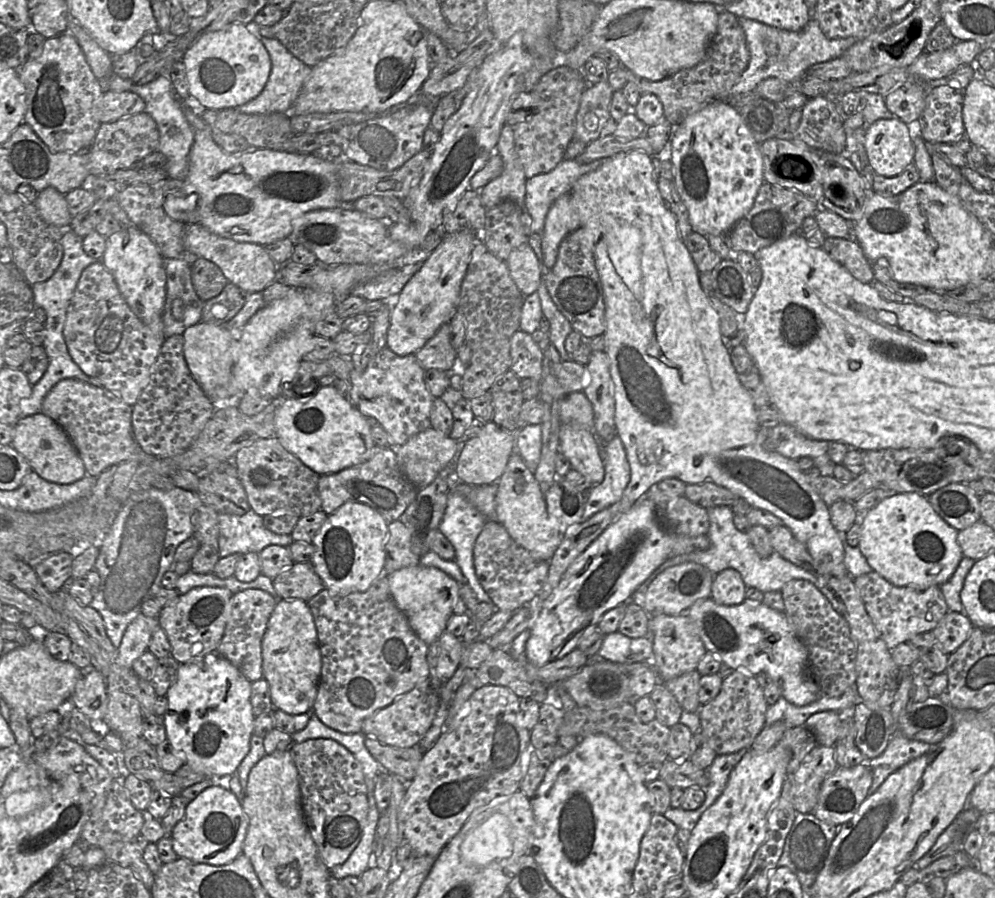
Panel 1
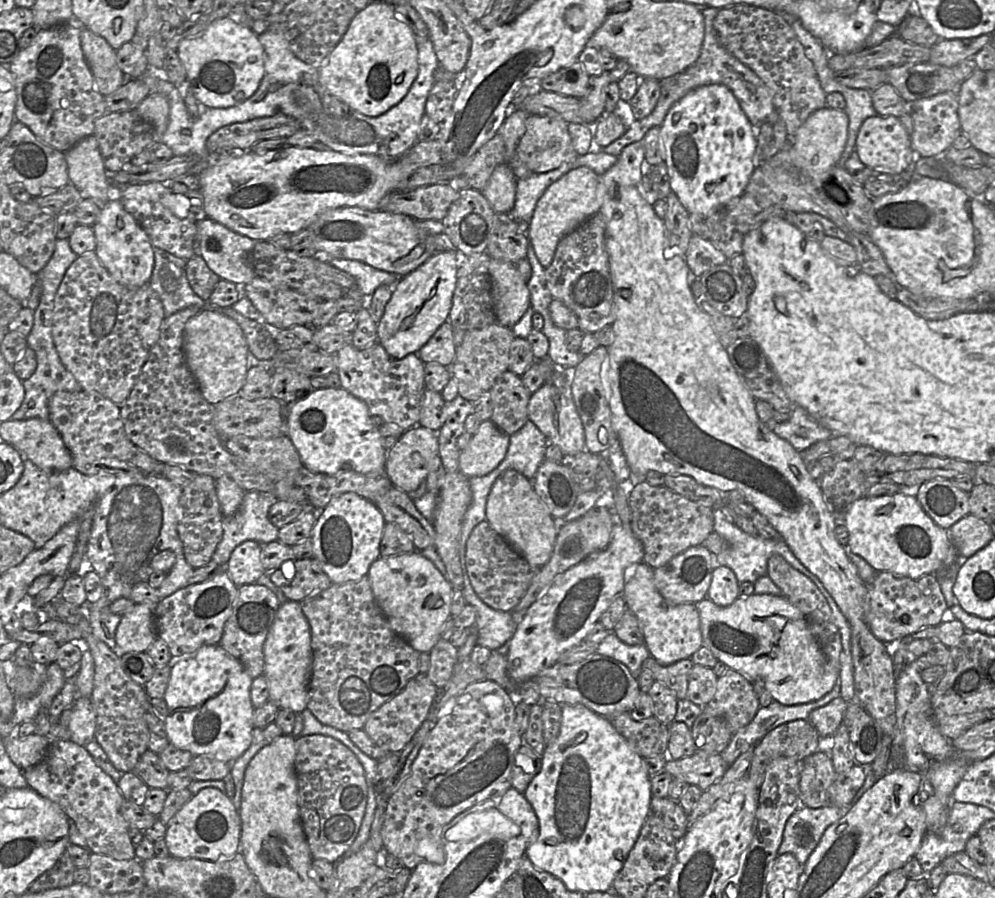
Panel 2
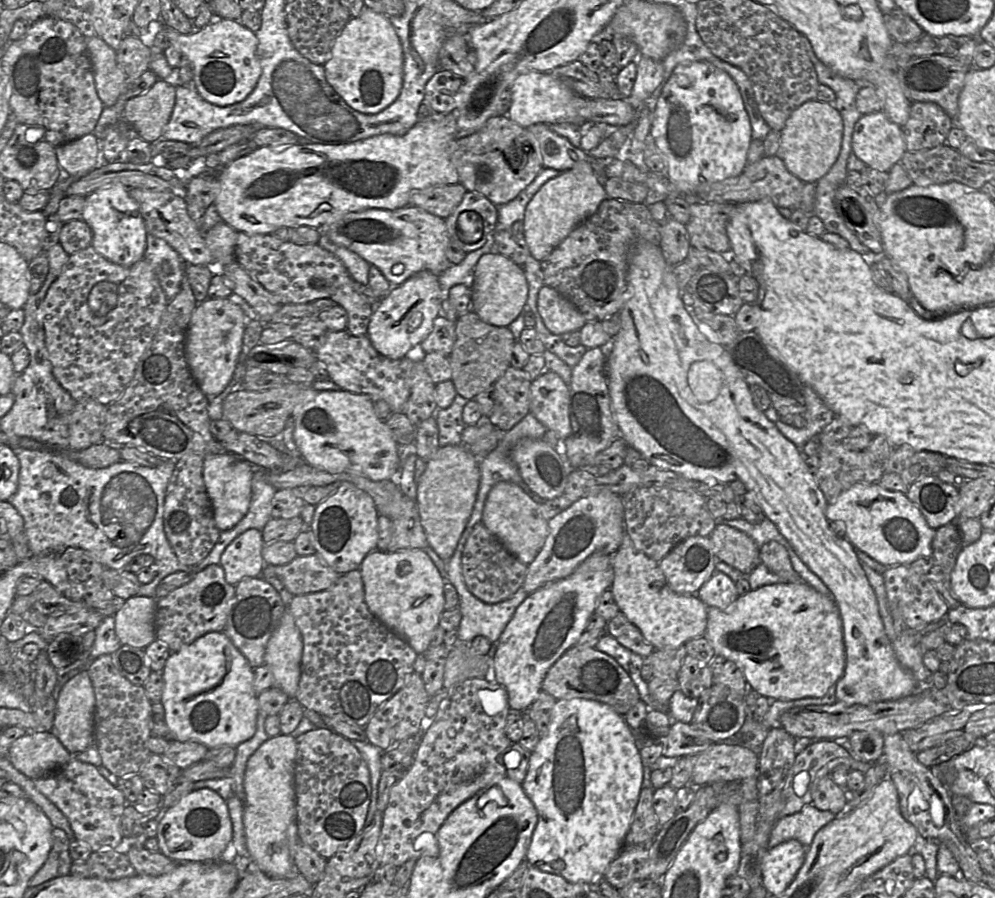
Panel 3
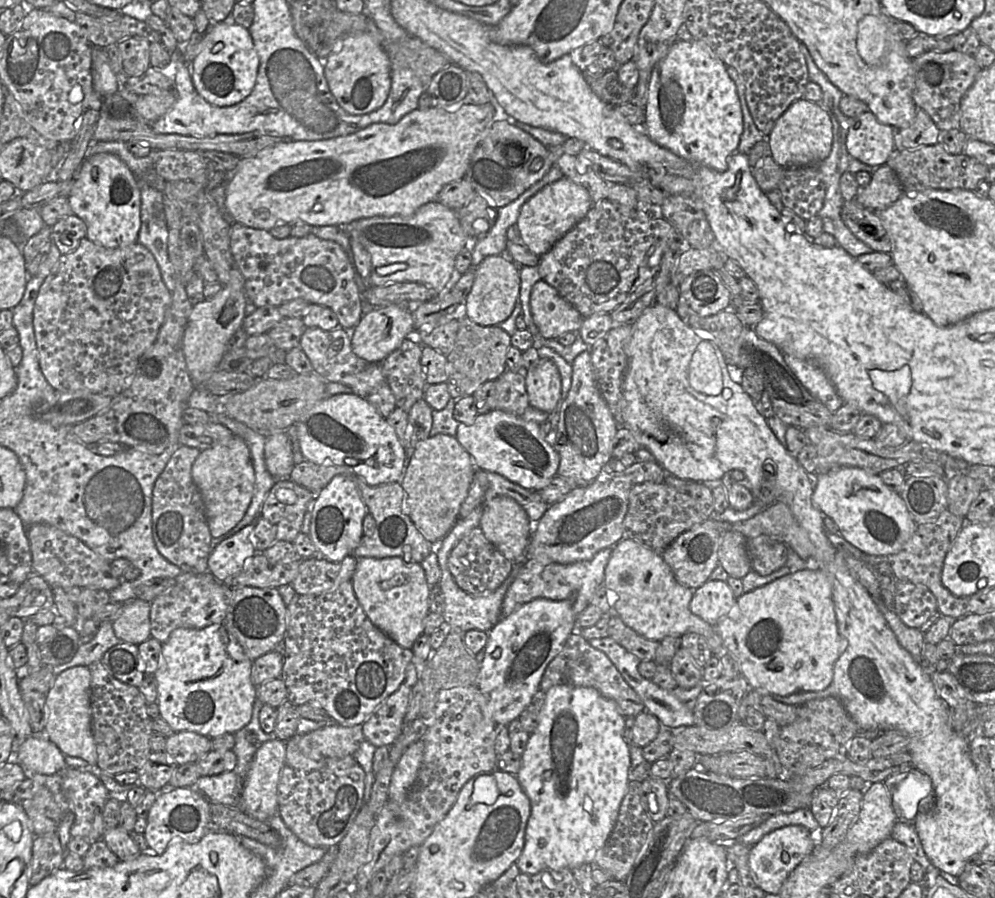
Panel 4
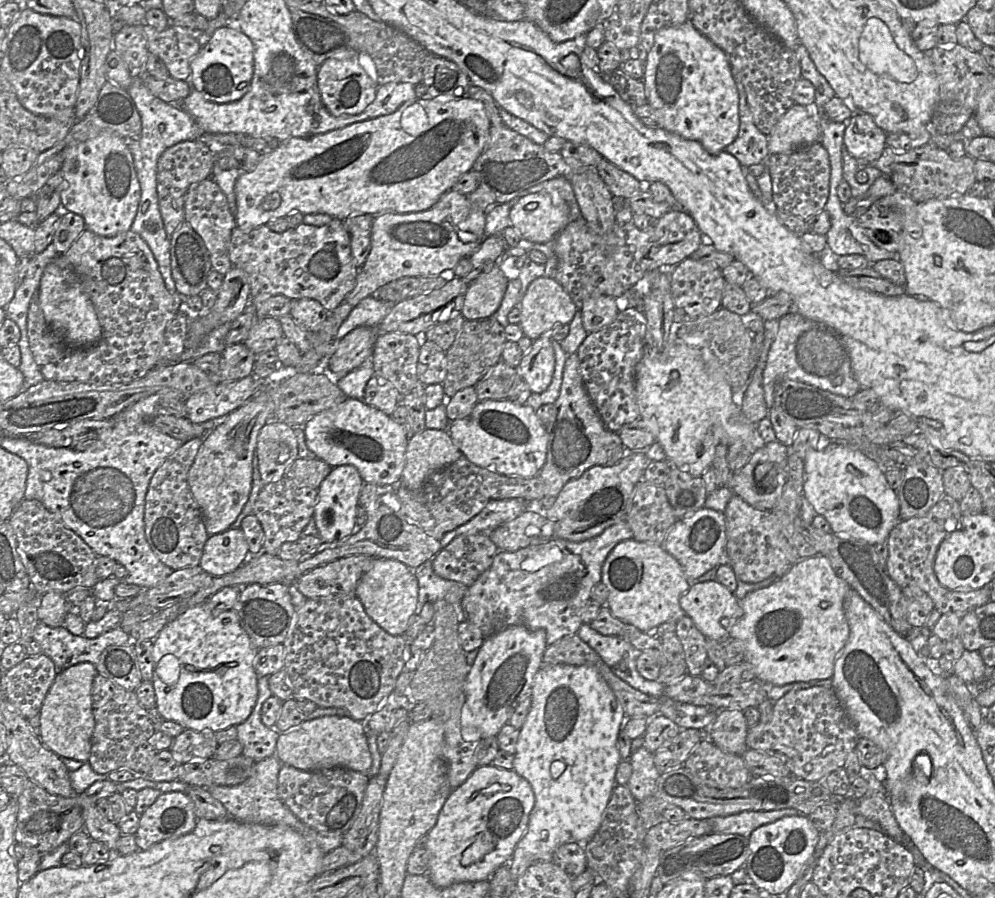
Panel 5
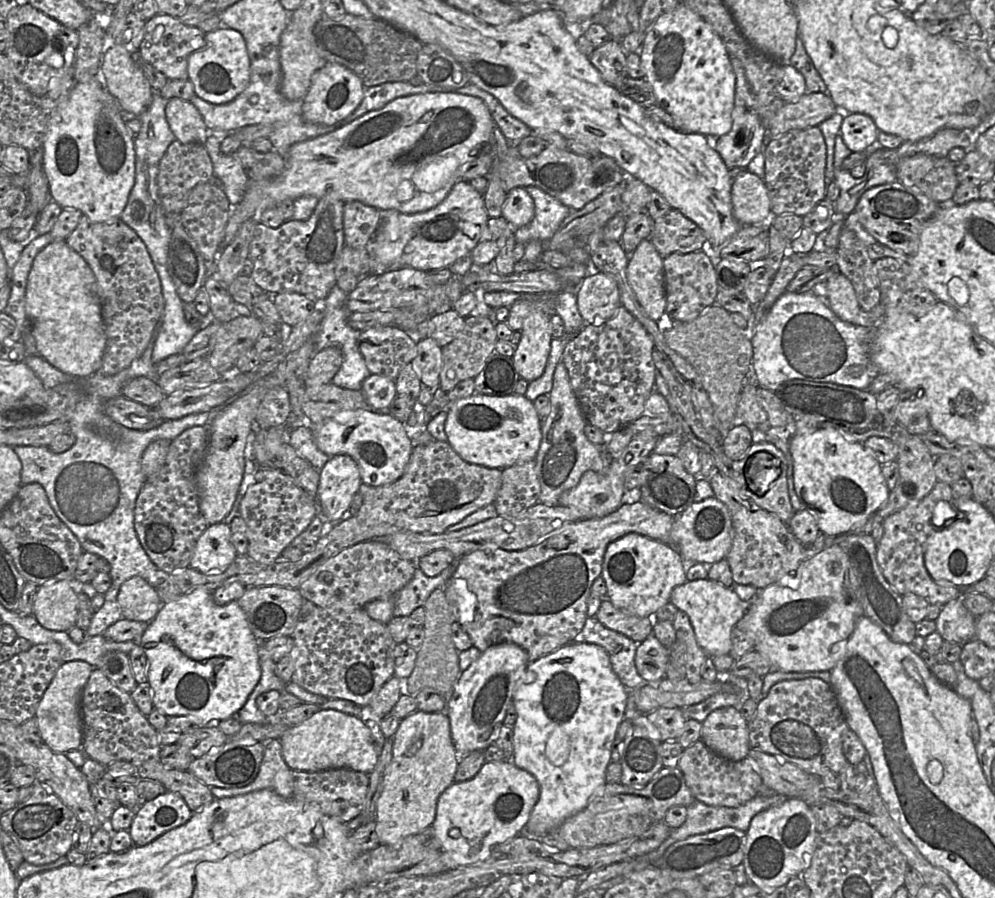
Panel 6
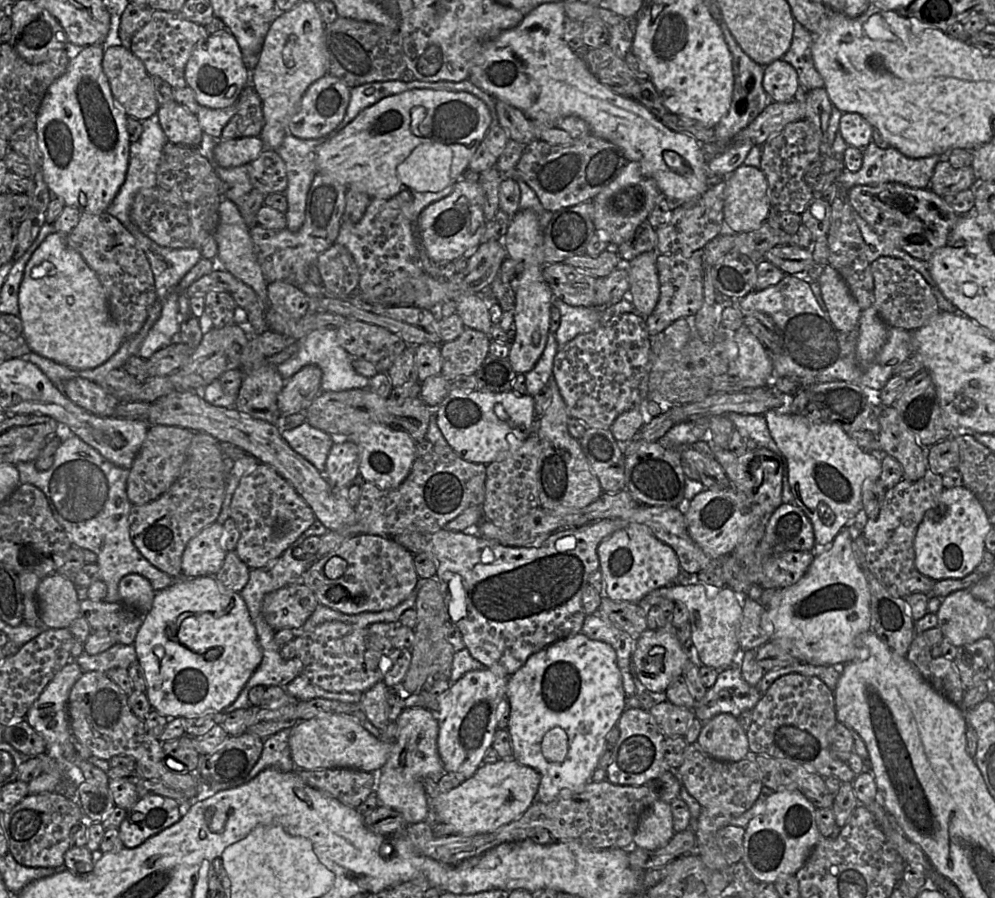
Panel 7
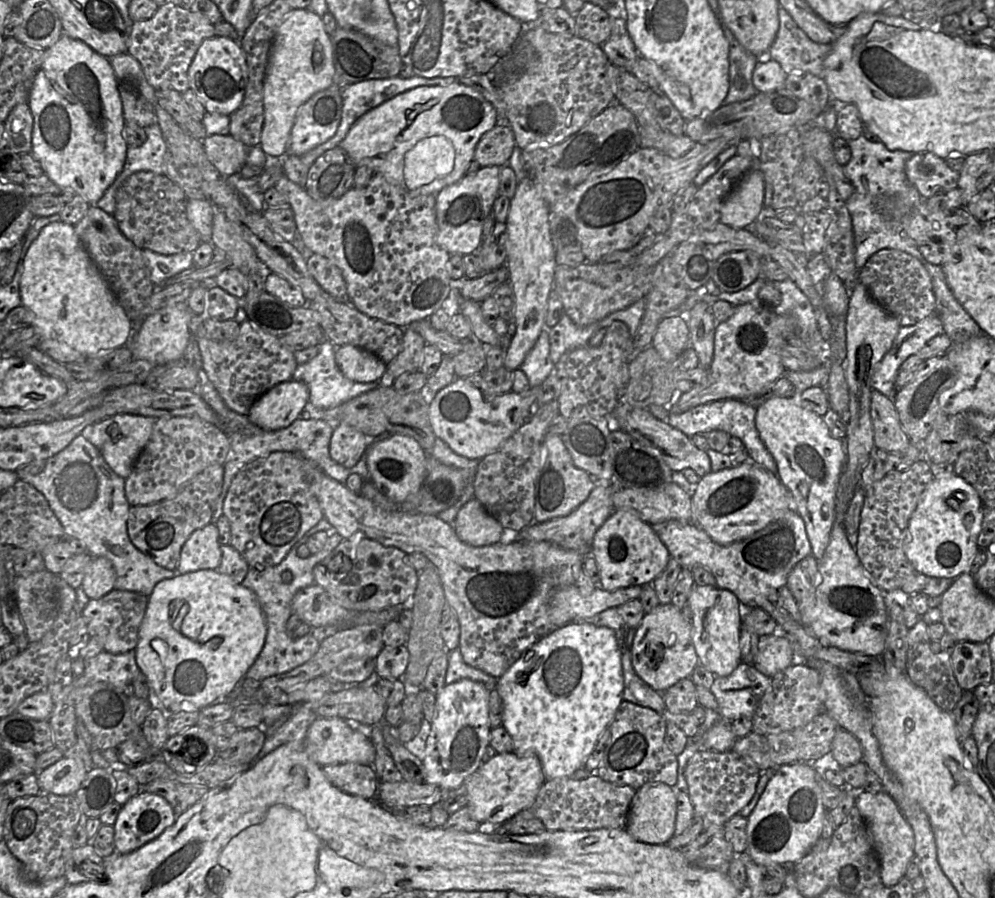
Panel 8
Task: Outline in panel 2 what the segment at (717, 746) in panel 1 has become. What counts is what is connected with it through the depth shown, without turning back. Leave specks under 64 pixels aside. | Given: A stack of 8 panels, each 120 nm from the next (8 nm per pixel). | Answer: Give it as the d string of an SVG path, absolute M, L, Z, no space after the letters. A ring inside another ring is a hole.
M728 669L718 677L713 698L700 707L709 715L722 717L735 734L754 719L760 704L753 683L739 672Z

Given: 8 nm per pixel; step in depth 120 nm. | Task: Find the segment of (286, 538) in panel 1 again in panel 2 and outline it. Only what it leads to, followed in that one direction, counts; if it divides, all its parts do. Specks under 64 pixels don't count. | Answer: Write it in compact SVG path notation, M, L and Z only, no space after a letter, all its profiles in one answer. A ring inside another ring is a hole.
M246 491L238 511L223 517L223 536L210 562L226 566L233 550L247 540L261 545L278 540L279 528L269 520L270 507L277 501L269 492Z

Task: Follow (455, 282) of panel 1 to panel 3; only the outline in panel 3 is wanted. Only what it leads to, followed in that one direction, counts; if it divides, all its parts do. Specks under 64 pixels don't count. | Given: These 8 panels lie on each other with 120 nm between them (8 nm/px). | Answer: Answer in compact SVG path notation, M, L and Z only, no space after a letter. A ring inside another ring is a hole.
M427 270L416 273L401 285L392 285L389 293L374 307L368 325L367 337L376 351L390 359L401 359L408 351L420 347L432 331L447 293L440 287L439 275Z

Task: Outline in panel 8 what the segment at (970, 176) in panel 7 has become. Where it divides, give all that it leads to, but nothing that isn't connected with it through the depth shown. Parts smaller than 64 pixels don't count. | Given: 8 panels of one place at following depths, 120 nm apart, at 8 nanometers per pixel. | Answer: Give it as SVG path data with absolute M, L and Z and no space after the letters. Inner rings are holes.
M916 153L905 164L905 172L909 182L924 198L930 198L939 191L947 191L958 187L959 172L947 166L944 159L931 153Z

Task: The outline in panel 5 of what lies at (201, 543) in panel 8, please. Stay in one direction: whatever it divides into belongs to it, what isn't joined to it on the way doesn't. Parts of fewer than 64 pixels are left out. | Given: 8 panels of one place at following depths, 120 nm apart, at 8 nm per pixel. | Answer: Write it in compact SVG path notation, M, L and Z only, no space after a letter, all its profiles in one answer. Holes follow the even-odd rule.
M230 528L209 536L199 566L213 577L221 577L235 571L250 555L243 531Z

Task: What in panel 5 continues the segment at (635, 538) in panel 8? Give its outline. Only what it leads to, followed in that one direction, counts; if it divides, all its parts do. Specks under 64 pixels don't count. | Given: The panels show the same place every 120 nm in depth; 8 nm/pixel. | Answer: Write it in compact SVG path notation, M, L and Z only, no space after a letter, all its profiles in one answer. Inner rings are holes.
M633 539L619 542L602 566L601 583L608 590L607 606L614 617L651 634L665 622L677 622L686 614L679 604L690 581L679 562L662 545Z

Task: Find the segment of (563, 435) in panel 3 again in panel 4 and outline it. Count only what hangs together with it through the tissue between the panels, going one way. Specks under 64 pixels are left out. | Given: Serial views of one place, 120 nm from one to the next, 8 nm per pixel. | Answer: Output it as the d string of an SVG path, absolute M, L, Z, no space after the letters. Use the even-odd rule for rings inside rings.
M539 358L525 370L526 389L529 404L546 413L557 410L561 397L561 377L554 362Z

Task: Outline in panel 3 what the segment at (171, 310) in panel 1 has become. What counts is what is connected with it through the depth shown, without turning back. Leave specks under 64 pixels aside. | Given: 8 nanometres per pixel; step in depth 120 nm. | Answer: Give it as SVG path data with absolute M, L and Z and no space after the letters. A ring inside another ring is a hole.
M150 233L144 257L151 265L168 301L180 291L187 263L165 240Z

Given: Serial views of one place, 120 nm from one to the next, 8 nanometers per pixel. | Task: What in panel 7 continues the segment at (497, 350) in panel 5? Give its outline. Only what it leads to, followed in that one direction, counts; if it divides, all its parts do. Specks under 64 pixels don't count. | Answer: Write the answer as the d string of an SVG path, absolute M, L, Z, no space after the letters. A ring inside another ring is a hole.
M466 327L455 340L442 344L441 374L453 381L461 375L475 374L489 355L491 337Z

